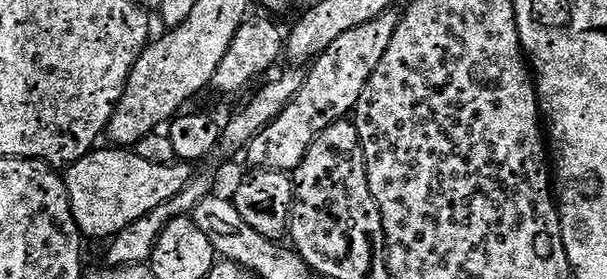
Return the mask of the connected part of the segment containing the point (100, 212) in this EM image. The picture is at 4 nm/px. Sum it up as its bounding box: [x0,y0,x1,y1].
[67,148,194,239]

